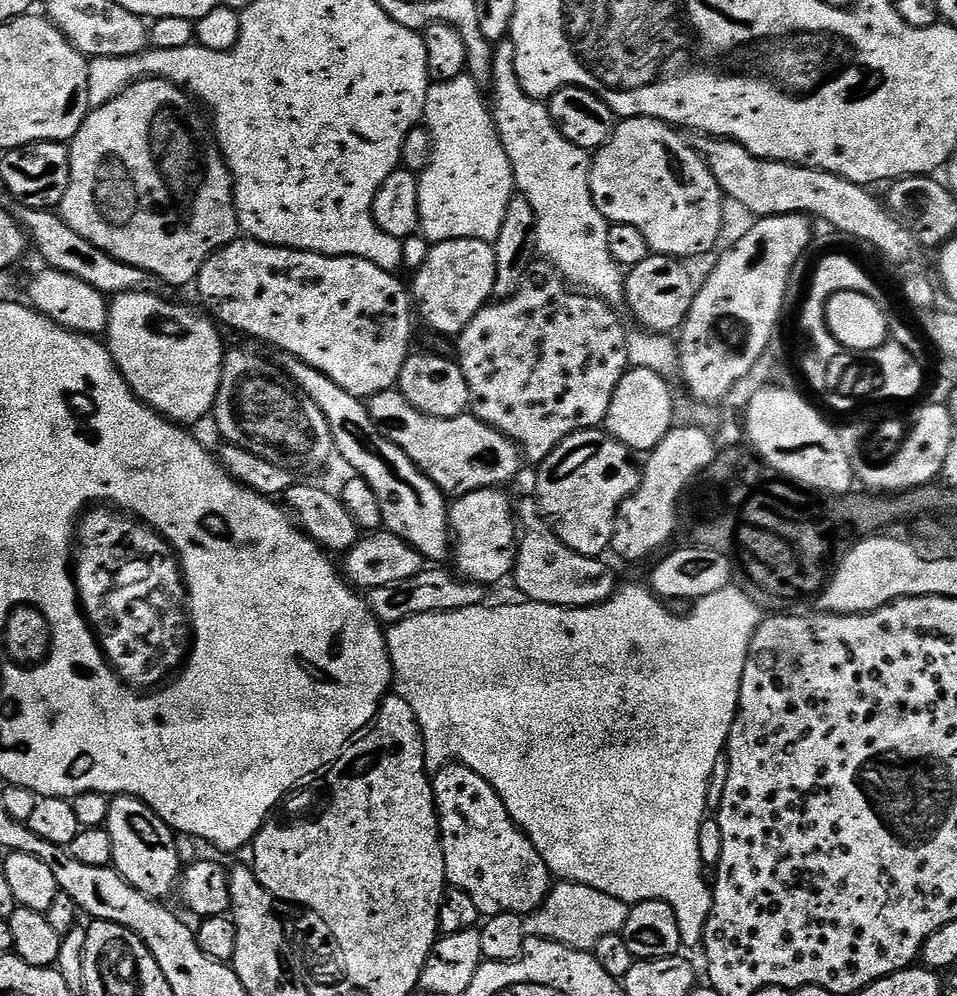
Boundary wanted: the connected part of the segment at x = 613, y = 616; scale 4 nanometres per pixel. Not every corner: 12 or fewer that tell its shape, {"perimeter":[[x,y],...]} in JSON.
{"perimeter":[[647,587],[387,629],[424,767],[494,786],[592,952],[699,949],[762,619]]}

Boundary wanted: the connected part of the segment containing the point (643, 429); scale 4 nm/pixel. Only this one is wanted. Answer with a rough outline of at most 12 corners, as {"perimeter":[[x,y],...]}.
{"perimeter":[[632,366],[603,427],[633,453],[651,452],[674,426],[672,388]]}

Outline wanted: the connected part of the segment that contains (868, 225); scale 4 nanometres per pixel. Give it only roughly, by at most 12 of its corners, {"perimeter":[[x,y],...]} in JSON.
{"perimeter":[[734,140],[690,143],[756,218],[803,213],[892,264],[916,237],[883,199]]}

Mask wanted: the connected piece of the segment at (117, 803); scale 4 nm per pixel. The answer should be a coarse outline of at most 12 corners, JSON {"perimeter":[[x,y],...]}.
{"perimeter":[[117,796],[111,867],[153,898],[177,891],[178,836],[150,806]]}

